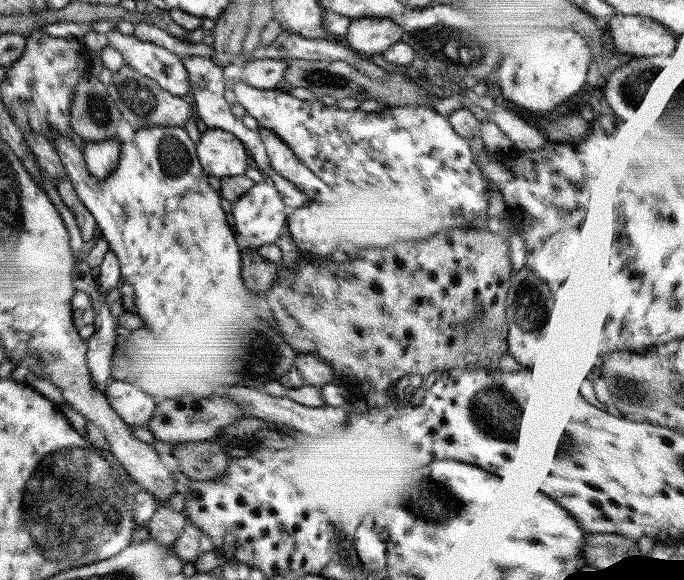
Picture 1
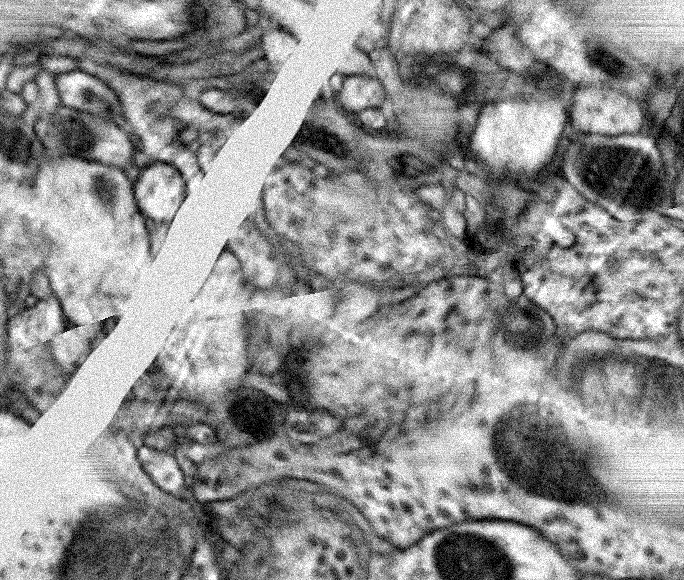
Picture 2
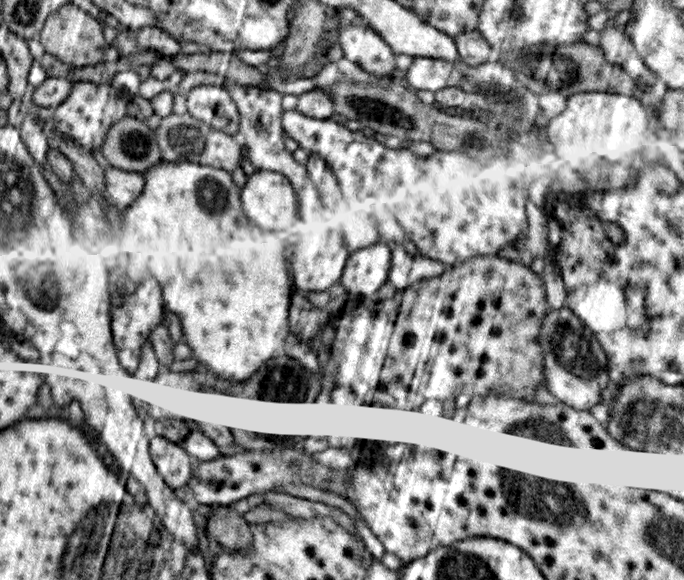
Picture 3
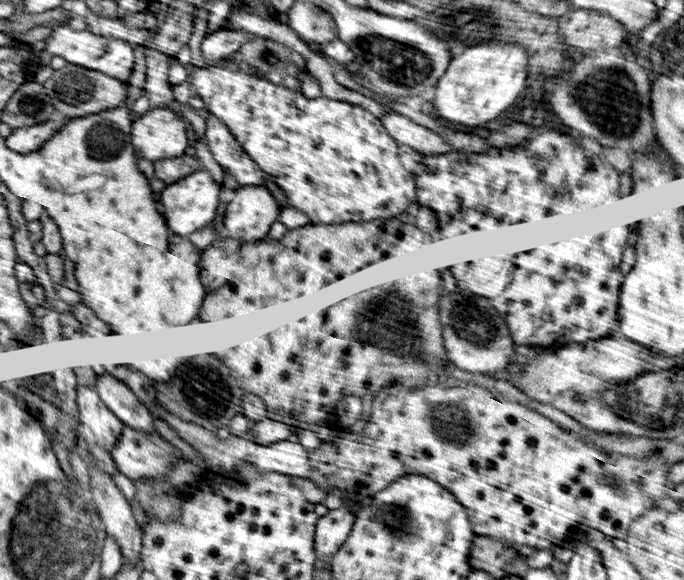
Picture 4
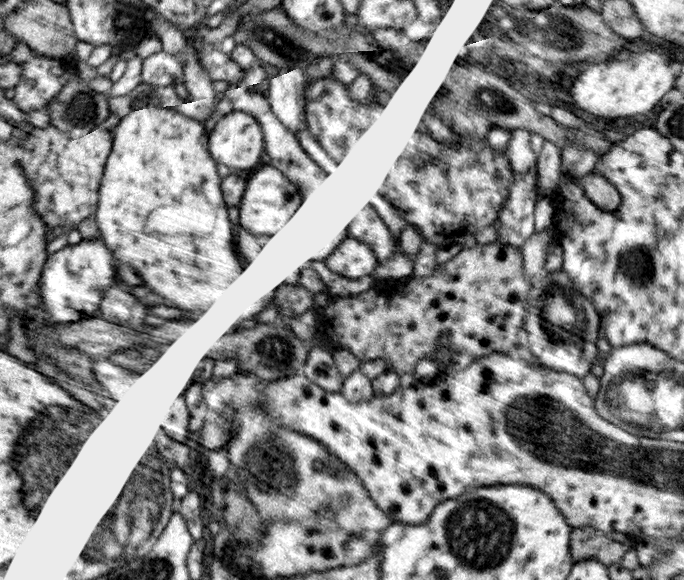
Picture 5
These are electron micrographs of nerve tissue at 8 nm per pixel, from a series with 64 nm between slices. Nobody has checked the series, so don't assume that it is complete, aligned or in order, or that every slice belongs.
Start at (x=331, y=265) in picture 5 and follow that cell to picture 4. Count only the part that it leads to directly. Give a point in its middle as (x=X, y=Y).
(x=251, y=212)

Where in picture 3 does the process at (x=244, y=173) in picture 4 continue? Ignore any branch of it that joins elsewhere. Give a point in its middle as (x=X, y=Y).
(x=326, y=183)

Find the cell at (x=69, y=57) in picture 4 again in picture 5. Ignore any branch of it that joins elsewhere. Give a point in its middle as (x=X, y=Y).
(x=162, y=69)

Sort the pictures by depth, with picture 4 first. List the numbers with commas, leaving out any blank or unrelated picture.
4, 1, 3, 2, 5

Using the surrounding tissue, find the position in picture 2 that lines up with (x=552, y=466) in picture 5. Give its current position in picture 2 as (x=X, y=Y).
(x=552, y=500)

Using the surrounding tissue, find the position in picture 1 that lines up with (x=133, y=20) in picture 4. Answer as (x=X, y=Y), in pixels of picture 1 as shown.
(x=181, y=34)

